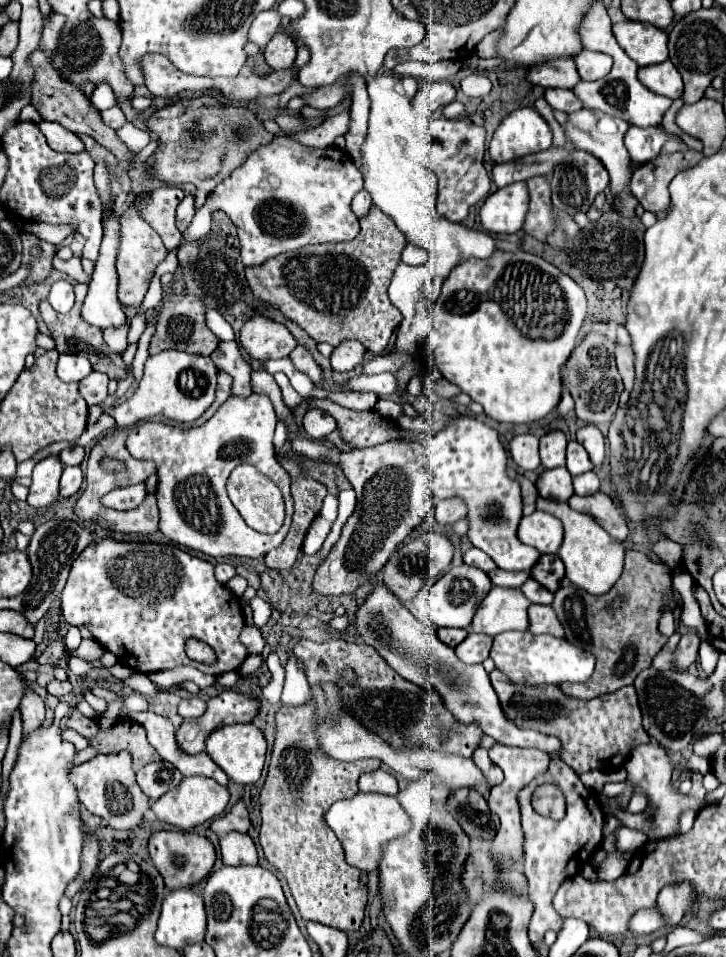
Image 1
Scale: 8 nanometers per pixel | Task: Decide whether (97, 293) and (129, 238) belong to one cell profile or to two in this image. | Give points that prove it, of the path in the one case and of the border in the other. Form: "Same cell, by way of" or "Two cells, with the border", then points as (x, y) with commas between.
Two cells, with the border (119, 219), (119, 246), (117, 260), (115, 261), (115, 267), (118, 273), (119, 280), (119, 286), (117, 287), (117, 295), (121, 303)

